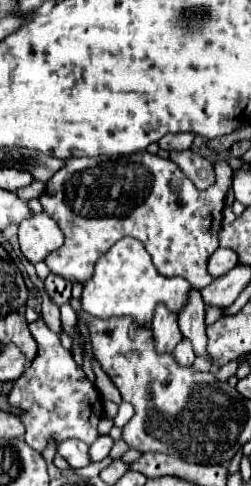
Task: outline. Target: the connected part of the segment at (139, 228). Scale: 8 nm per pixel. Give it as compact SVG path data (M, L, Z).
M146 150L120 156L120 158L70 158L64 168L58 170L46 184L46 192L40 196L44 212L50 214L64 232L64 244L54 250L44 262L52 274L66 278L68 282L84 284L92 278L94 266L120 238L134 236L150 254L156 270L162 276L182 276L196 290L206 288L214 278L206 270L208 258L218 248L218 232L222 228L224 196L232 186L232 168L224 162L216 162L216 182L208 190L198 190L178 170L172 160L162 160Z

